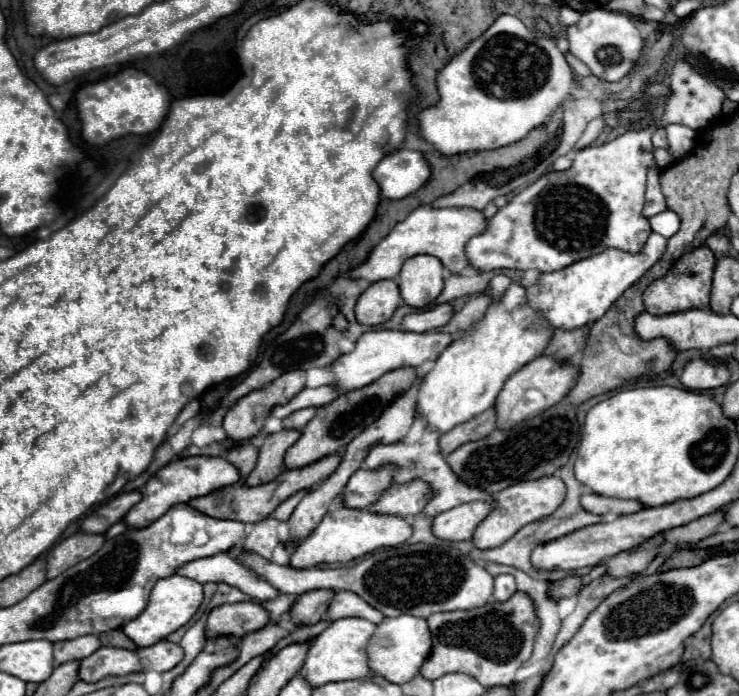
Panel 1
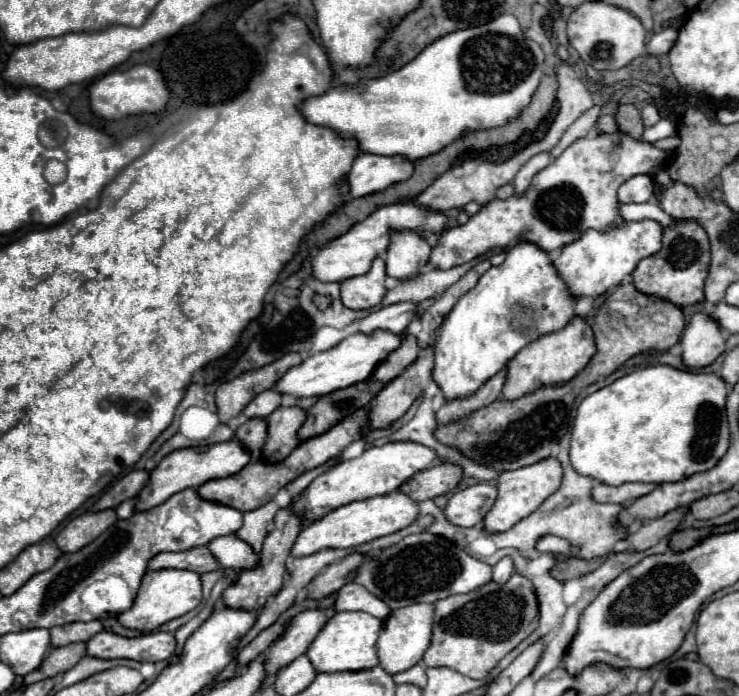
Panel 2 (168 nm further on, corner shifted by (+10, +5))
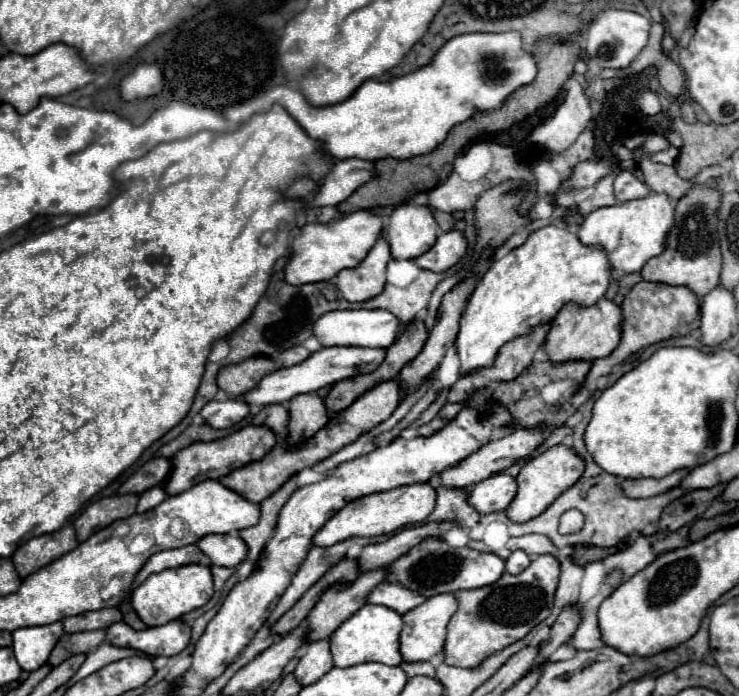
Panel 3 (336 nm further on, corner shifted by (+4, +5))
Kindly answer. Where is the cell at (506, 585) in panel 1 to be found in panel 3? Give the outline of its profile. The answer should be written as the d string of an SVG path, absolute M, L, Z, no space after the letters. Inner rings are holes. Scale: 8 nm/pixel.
M516 550L516 552L512 552L512 556L506 560L506 572L508 572L508 574L520 574L528 564L530 564L530 558L528 558L522 550Z

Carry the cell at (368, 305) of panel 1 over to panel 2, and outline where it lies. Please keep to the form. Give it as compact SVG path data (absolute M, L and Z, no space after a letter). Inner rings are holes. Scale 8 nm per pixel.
M374 258L372 268L366 274L340 282L342 304L352 310L366 310L366 308L380 304L380 300L386 294L384 278L386 278L384 260Z

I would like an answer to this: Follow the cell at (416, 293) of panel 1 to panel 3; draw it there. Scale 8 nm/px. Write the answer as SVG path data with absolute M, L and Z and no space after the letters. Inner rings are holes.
M412 202L398 206L386 226L386 240L394 260L414 260L422 256L434 246L438 234L440 228L430 208Z

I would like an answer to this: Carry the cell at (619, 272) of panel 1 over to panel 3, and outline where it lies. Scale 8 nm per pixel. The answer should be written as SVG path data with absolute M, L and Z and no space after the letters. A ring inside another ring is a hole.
M650 194L642 200L622 202L608 208L598 208L586 216L580 226L578 240L584 246L602 248L608 256L610 270L620 274L640 272L642 266L664 252L664 238L674 224L674 202L666 194Z

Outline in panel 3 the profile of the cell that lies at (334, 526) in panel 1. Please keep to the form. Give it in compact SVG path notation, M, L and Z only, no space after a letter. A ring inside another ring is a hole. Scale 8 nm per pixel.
M426 482L426 484L414 484L414 486L400 486L388 492L378 492L370 494L358 500L348 502L340 512L336 512L312 538L314 546L328 548L334 546L336 542L354 538L354 536L382 536L382 534L392 534L402 526L412 526L418 522L424 522L428 514L432 512L436 502L436 490Z

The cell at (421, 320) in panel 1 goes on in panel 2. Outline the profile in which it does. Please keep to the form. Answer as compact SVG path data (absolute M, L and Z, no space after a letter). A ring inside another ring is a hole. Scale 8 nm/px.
M400 302L386 308L380 308L360 320L356 320L356 328L362 334L372 334L376 330L392 332L392 334L404 334L410 320L416 316L416 306L412 302Z

